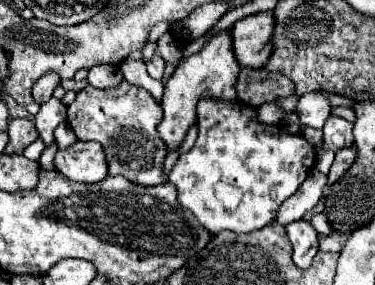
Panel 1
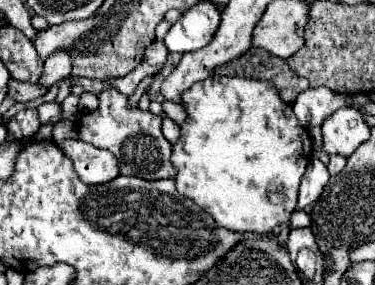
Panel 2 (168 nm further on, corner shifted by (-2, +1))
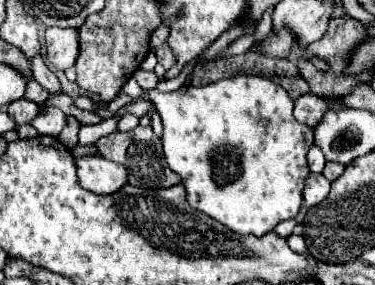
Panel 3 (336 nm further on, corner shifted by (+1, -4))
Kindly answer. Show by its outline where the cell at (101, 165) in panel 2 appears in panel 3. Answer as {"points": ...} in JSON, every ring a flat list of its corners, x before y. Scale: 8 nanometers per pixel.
{"points":[[100,155,76,157,76,169,78,183,98,195,116,193,126,183,126,169,120,167,120,163,116,165]]}

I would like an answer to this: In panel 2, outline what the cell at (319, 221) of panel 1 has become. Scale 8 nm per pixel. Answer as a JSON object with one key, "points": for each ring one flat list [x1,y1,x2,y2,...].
{"points":[[295,210,293,214,291,214,291,220,289,220,289,228,305,228,305,226,309,226,309,216,303,212,303,210]]}

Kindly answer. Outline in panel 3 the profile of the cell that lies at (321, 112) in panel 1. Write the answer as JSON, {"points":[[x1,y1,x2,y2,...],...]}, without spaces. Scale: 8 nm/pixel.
{"points":[[306,93,300,99,296,99,296,105,294,105,294,117,312,129,320,123,326,111,328,111,326,99,312,95,312,93]]}

